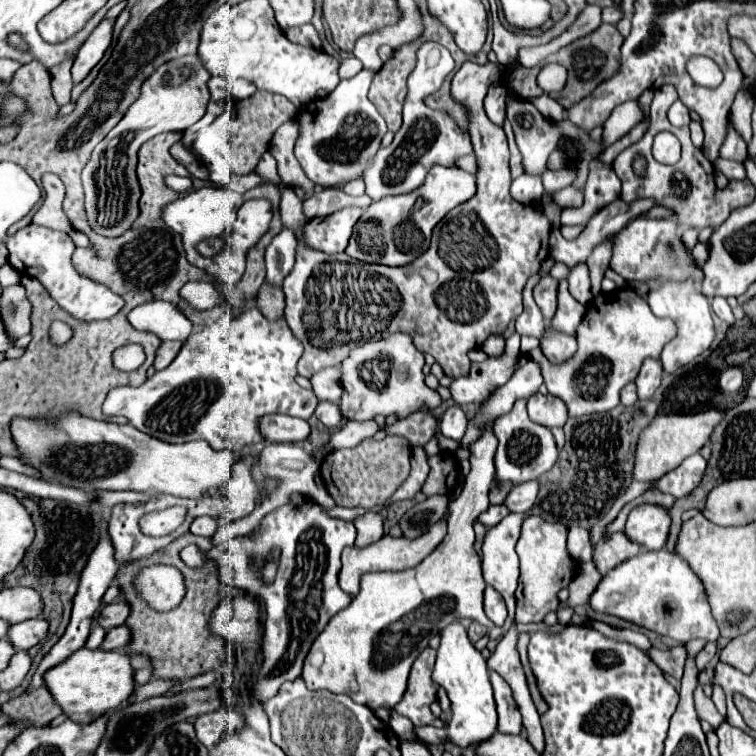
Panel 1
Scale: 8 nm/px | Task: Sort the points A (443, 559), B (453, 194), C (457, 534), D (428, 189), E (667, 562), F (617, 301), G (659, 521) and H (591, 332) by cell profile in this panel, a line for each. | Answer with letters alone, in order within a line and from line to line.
A C
B D
E
F H
G

